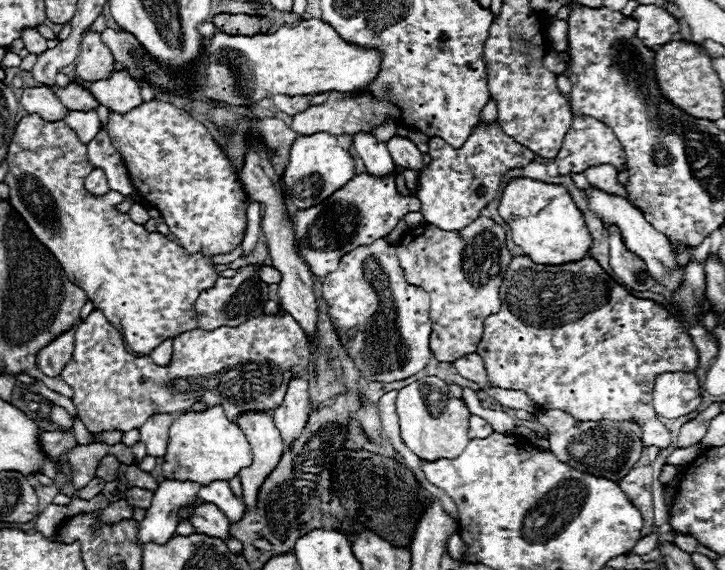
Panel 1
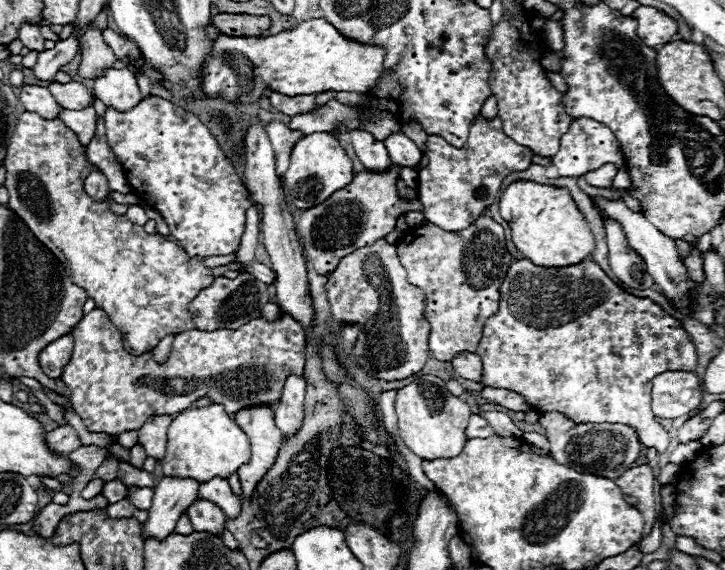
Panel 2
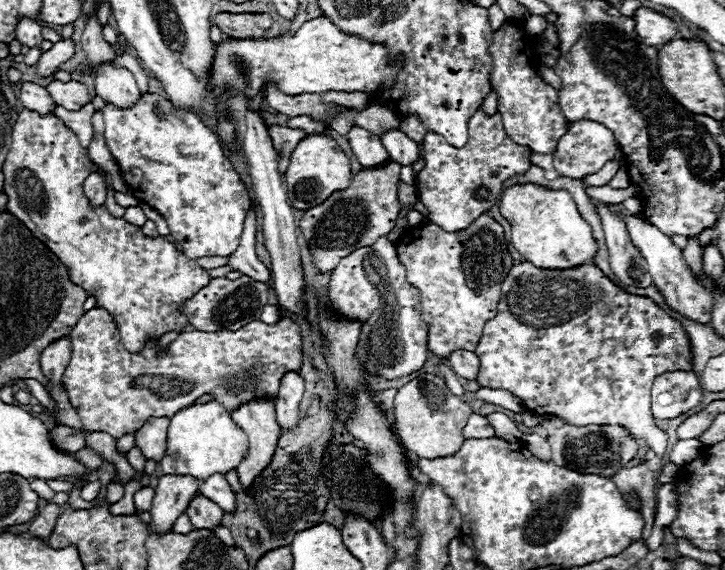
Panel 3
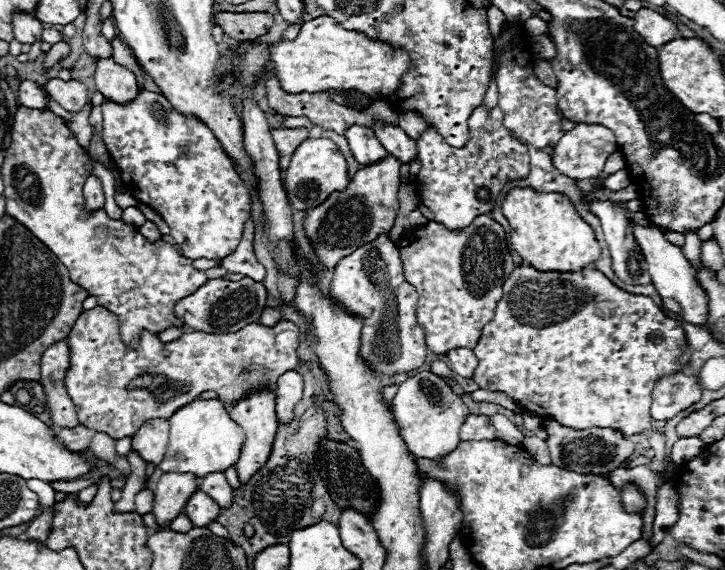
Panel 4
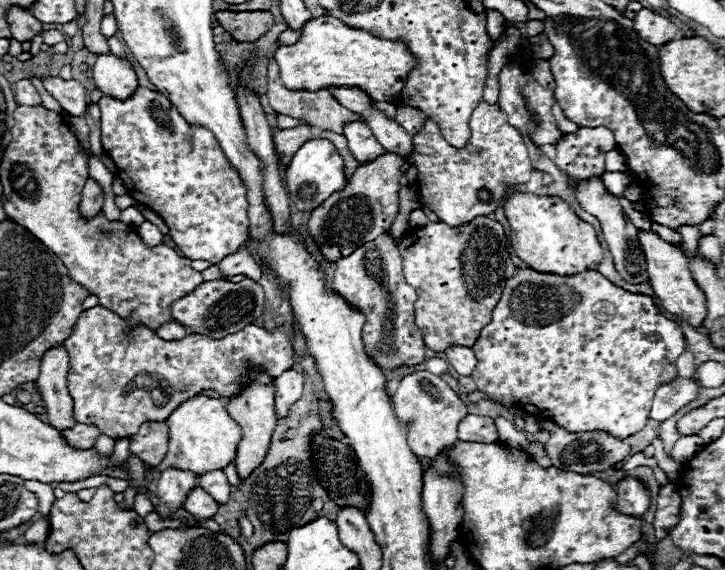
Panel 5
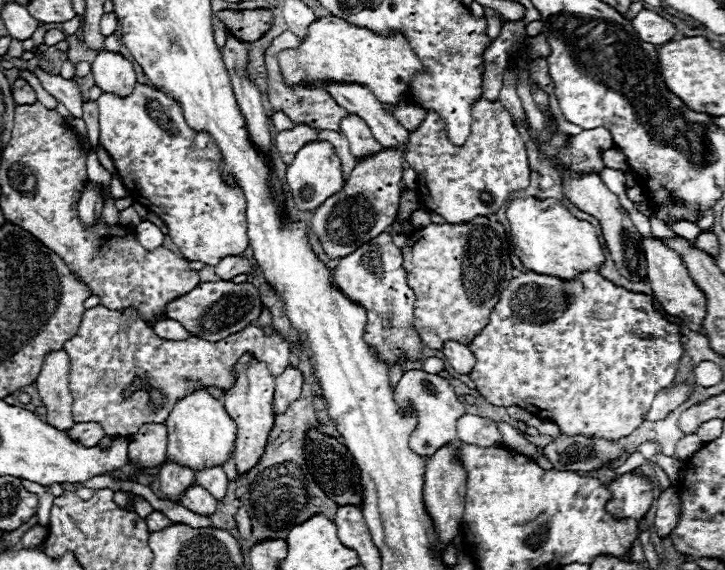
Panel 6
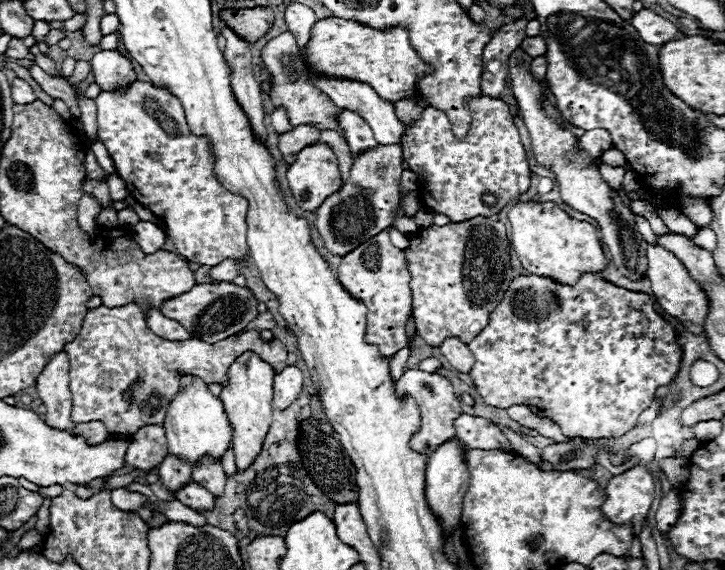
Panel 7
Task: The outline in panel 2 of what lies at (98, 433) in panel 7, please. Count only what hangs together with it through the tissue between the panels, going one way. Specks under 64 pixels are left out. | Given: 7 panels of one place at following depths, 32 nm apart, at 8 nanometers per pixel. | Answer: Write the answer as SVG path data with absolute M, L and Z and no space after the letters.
M60 426L60 428L52 430L52 432L48 432L46 442L58 454L70 454L70 452L74 452L74 450L78 450L82 446L78 434L72 432L70 426Z

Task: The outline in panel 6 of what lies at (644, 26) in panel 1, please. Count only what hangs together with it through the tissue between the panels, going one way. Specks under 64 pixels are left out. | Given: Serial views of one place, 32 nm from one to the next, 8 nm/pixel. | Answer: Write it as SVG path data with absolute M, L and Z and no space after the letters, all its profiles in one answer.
M642 8L632 18L632 24L634 24L634 30L640 34L640 38L654 46L662 46L676 36L676 26L672 22L668 22L666 18L646 8Z

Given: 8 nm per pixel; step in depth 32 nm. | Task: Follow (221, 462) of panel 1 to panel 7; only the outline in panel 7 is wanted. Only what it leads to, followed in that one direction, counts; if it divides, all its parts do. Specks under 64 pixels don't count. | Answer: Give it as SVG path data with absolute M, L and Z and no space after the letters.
M180 376L180 392L170 400L162 426L166 430L168 450L190 460L190 464L196 464L202 454L222 458L226 448L232 446L232 426L224 412L224 404L198 376Z

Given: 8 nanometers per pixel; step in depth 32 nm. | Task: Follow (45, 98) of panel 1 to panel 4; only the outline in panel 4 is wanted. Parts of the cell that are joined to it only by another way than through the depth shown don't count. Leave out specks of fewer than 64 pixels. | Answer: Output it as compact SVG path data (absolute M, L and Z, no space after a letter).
M22 80L22 82L18 84L16 98L18 98L18 104L20 104L20 106L28 106L28 108L46 108L44 92L42 92L32 80Z

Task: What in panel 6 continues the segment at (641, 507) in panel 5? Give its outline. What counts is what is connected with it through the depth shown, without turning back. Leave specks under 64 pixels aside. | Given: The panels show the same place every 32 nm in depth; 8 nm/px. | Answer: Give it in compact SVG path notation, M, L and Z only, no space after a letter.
M640 470L626 472L614 478L608 490L612 498L606 504L606 512L612 514L612 518L616 520L634 518L640 524L654 500L654 484Z

